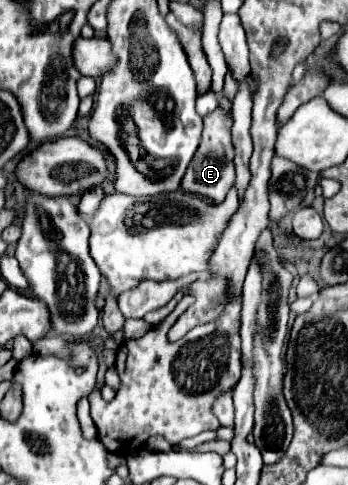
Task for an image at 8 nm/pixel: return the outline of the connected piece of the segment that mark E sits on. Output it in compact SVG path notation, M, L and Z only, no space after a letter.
M216 108L212 114L208 114L204 118L204 130L202 130L202 140L200 140L198 152L194 154L194 160L190 162L190 168L186 170L186 176L182 180L182 190L204 196L204 198L212 200L212 204L220 204L236 180L234 164L232 164L234 148L232 148L232 140L230 140L230 124L232 124L232 118L226 116L220 108Z

